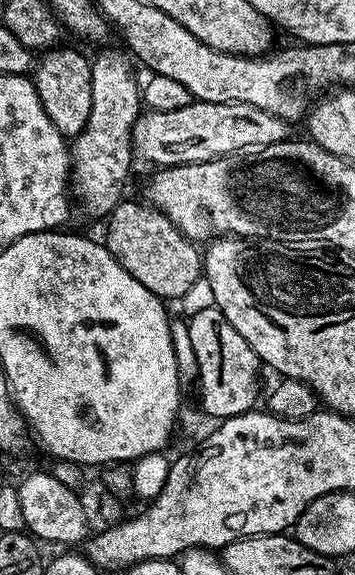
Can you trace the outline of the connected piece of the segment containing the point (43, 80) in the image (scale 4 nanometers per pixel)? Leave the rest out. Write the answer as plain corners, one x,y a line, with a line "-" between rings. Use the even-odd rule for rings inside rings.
57,46
45,51
34,68
38,98
54,126
66,138
75,138
87,124
91,110
91,70
89,57
72,48

